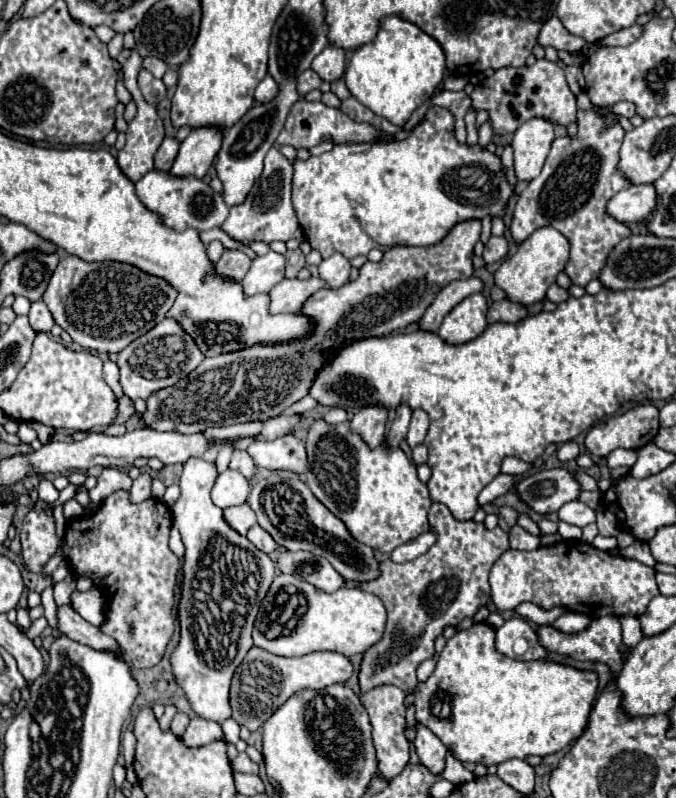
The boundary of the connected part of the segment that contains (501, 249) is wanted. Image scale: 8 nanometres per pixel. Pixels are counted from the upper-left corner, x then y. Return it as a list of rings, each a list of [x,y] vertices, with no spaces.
[[[491,236],[489,242],[485,244],[485,250],[483,250],[483,260],[487,264],[493,264],[501,258],[507,256],[507,240],[503,236]]]

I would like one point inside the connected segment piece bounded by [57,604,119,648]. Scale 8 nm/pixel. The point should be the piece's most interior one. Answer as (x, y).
(68, 622)

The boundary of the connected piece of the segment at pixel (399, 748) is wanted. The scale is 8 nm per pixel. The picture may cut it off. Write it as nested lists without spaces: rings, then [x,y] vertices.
[[[381,686],[381,688],[375,688],[367,694],[361,694],[359,698],[361,698],[361,702],[363,702],[363,706],[371,718],[371,724],[373,724],[373,742],[377,748],[379,774],[383,774],[385,778],[391,780],[407,766],[407,760],[409,760],[409,740],[405,740],[405,734],[403,734],[403,728],[405,728],[405,706],[403,706],[405,692],[395,688],[395,686]]]

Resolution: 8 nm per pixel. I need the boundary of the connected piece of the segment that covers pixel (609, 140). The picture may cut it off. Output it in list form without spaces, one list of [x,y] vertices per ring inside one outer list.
[[[603,108],[603,112],[607,118],[597,116],[597,112],[579,110],[579,132],[573,138],[563,136],[553,140],[541,174],[519,194],[509,226],[515,242],[525,242],[537,228],[543,226],[559,230],[571,244],[569,260],[563,272],[577,286],[587,286],[589,280],[597,278],[605,266],[605,256],[615,244],[631,234],[625,224],[605,216],[605,200],[631,184],[625,176],[621,176],[621,172],[617,172],[617,152],[625,132],[611,108]]]

